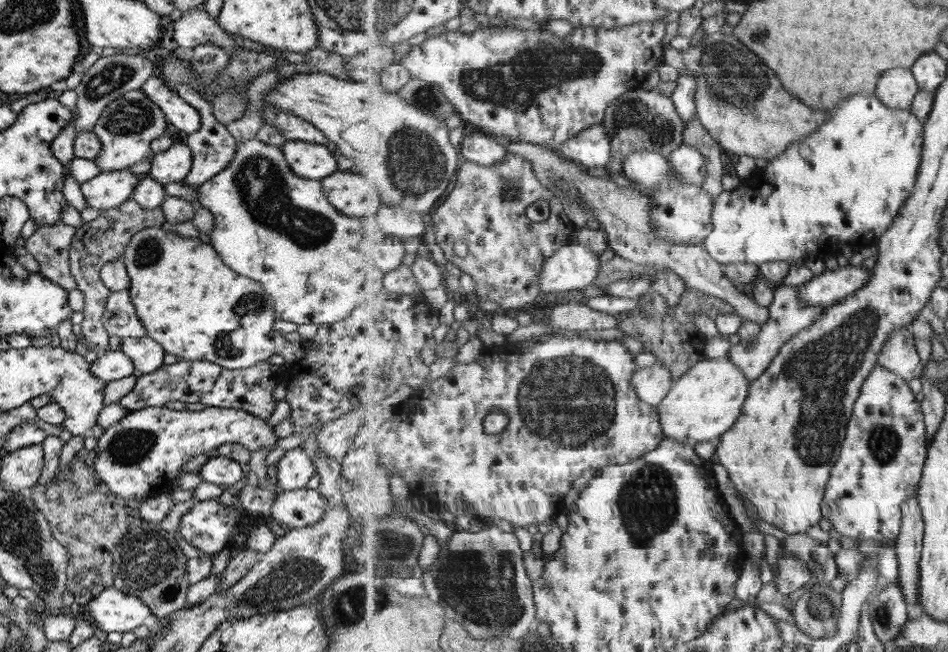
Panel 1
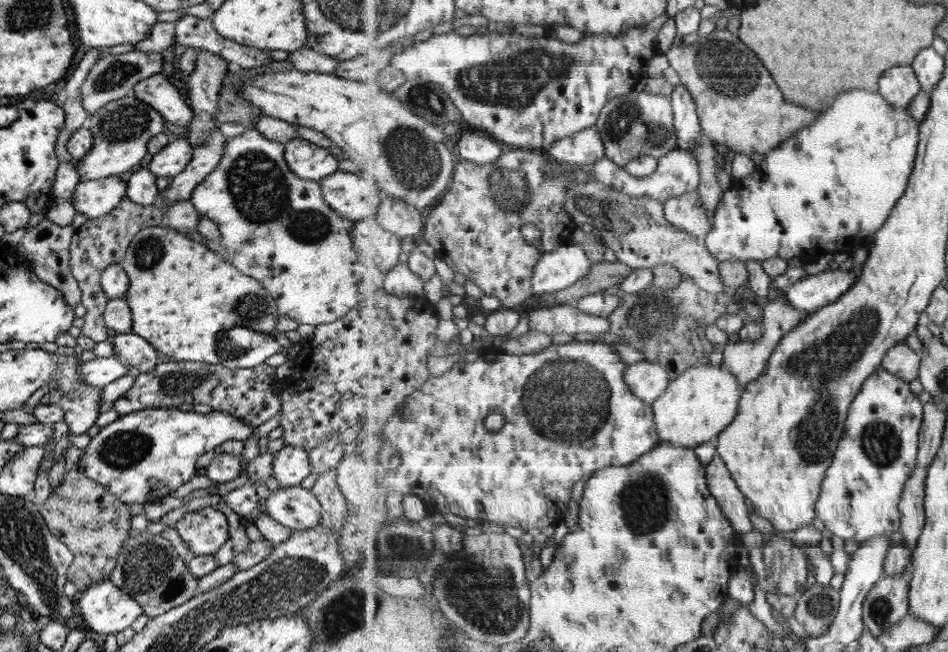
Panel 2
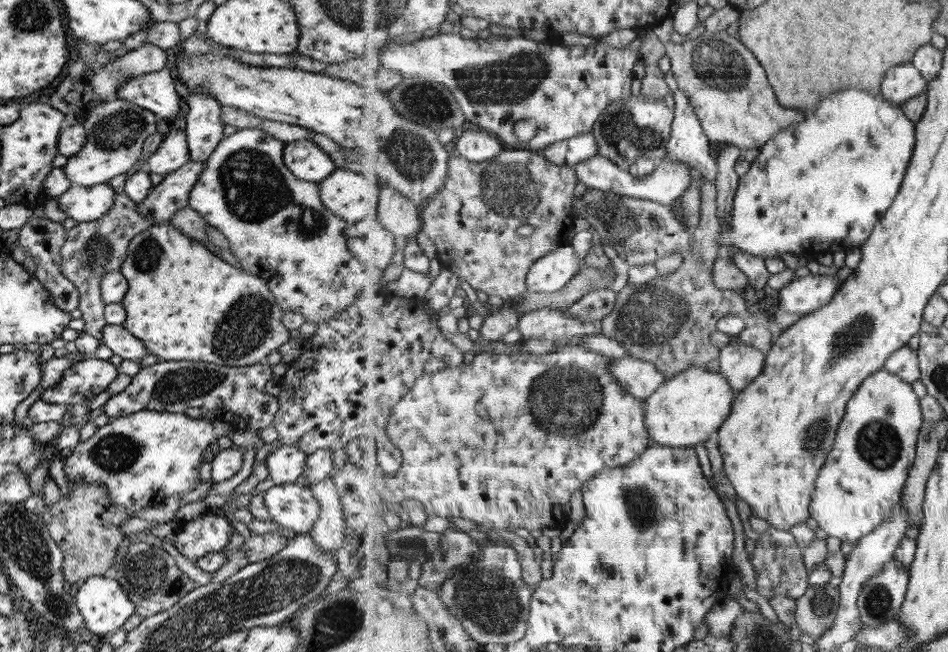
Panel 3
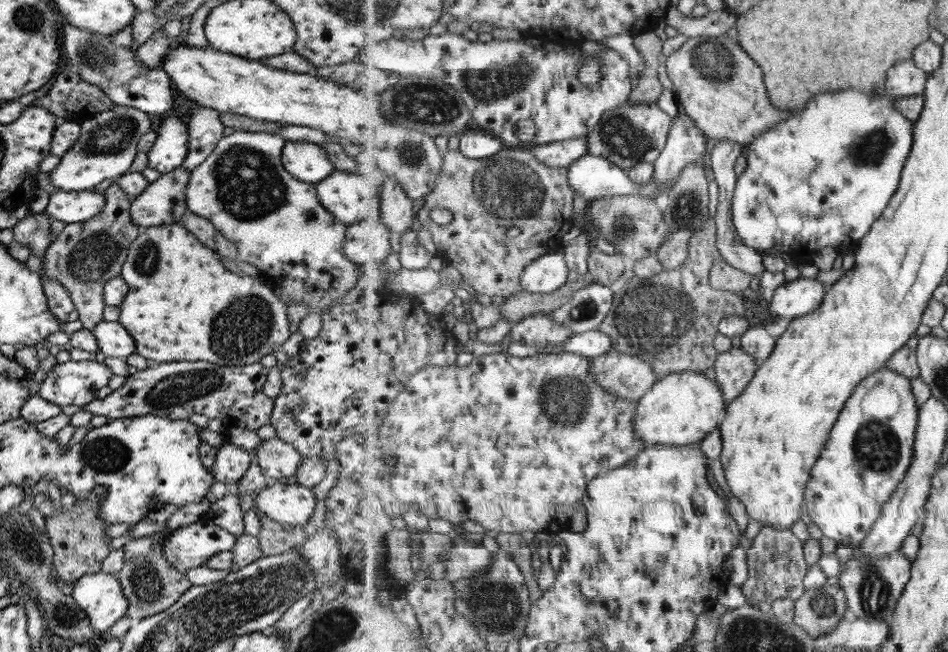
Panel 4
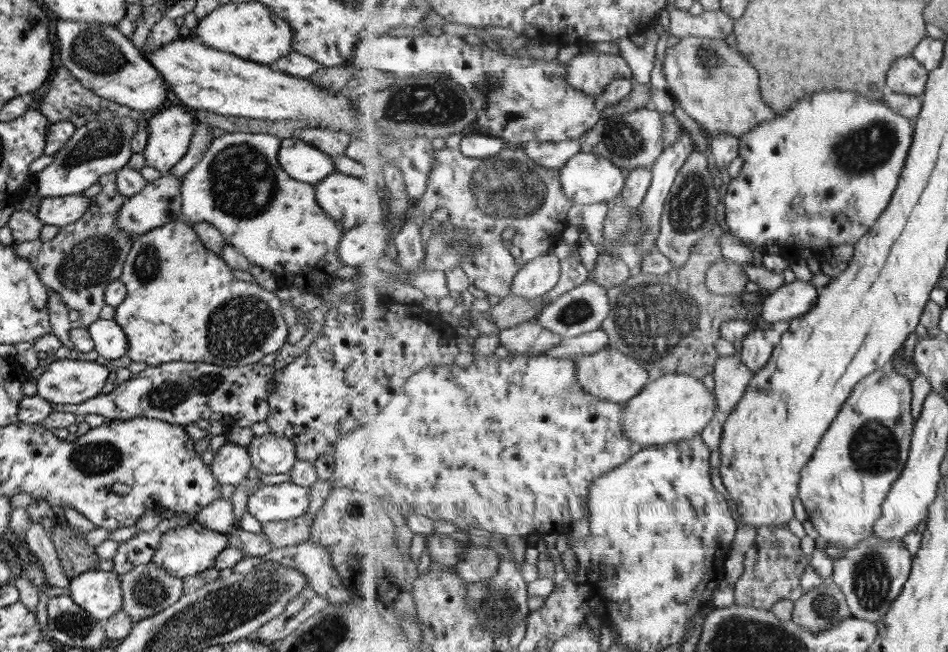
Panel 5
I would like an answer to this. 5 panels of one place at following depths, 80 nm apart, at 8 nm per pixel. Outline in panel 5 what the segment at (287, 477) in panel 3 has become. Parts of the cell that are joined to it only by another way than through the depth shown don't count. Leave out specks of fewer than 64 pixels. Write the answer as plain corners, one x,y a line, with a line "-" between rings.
273,433
254,436
246,450
251,466
263,474
286,474
296,461
293,444

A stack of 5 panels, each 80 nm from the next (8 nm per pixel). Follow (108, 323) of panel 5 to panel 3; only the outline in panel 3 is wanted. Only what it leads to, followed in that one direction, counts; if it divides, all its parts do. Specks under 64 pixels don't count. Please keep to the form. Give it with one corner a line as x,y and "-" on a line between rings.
106,324
101,329
100,342
111,350
111,354
130,360
141,367
142,356
147,356
142,342
135,338
123,325

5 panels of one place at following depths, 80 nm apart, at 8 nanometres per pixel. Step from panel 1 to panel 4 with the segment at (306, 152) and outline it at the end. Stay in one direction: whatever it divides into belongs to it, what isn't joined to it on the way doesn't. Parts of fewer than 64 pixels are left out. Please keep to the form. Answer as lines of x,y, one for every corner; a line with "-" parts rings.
285,141
280,152
282,168
301,182
319,182
334,172
324,148
320,145

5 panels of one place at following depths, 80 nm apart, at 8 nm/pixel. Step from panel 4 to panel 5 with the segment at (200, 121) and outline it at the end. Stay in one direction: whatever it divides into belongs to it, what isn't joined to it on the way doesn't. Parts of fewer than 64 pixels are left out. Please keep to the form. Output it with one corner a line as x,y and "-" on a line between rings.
196,119
196,127
193,131
188,149
185,154
178,160
177,164
171,168
167,174
173,175
175,178
181,178
185,175
205,154
209,143
212,141
212,126
199,123

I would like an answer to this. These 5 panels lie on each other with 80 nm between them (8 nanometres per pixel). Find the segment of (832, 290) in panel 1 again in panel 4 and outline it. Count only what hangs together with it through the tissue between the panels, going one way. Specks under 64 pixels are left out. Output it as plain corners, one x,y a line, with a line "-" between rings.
799,277
780,286
770,296
767,312
772,318
796,319
820,308
825,288
817,279

